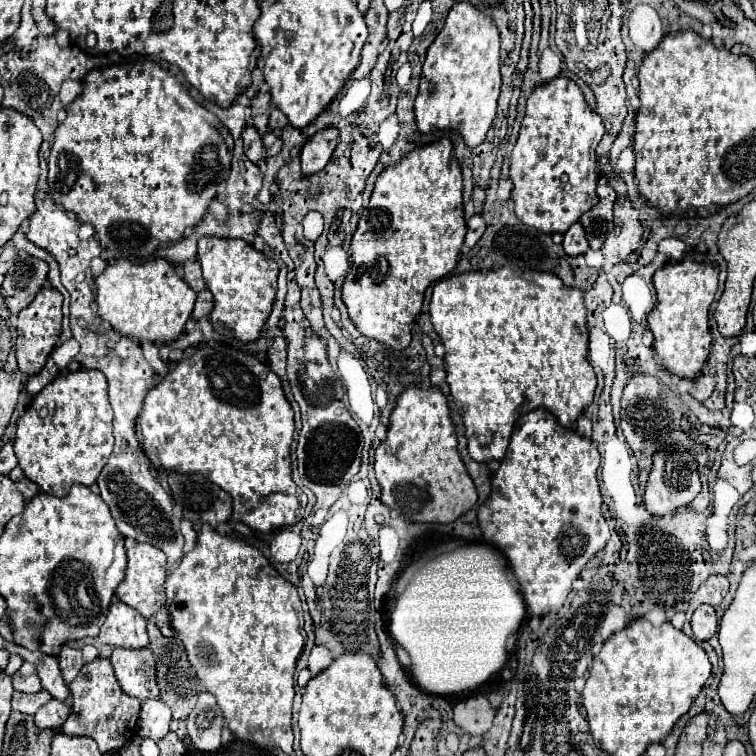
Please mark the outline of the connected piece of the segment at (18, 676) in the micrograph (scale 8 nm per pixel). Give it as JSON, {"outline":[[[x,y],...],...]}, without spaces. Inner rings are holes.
{"outline":[[[23,662],[23,666],[15,672],[13,688],[19,692],[29,692],[29,694],[37,694],[43,688],[39,682],[37,670],[29,662]]]}

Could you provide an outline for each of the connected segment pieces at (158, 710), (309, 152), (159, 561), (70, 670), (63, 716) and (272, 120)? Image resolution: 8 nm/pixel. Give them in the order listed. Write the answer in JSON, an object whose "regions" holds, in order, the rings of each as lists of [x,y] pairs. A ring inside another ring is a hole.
{"regions":[[[[149,700],[141,706],[141,714],[137,720],[137,736],[161,740],[169,732],[171,710],[161,700]]],[[[329,126],[319,130],[315,136],[311,136],[301,152],[301,168],[303,174],[315,174],[317,170],[323,170],[323,166],[329,162],[335,146],[337,146],[339,130]]],[[[135,544],[127,550],[127,570],[125,570],[125,578],[121,580],[121,584],[117,586],[115,596],[125,602],[127,606],[135,608],[141,616],[145,616],[147,620],[151,620],[157,610],[161,606],[165,606],[165,592],[163,592],[163,582],[167,578],[167,560],[165,554],[151,546],[151,544]]],[[[63,646],[63,652],[59,654],[59,668],[61,668],[63,680],[65,680],[67,686],[75,680],[75,676],[77,676],[79,670],[81,670],[81,666],[83,666],[81,650],[71,648],[71,646]]],[[[49,700],[47,704],[43,704],[37,712],[35,712],[35,726],[39,730],[57,730],[63,726],[63,722],[67,720],[71,712],[71,706],[67,702],[59,702],[59,700]]],[[[273,106],[271,112],[269,112],[269,130],[285,128],[285,126],[287,126],[287,116],[285,116],[281,110],[277,110],[277,108]]]]}

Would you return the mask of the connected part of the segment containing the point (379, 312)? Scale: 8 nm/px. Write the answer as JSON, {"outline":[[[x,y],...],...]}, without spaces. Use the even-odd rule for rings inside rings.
{"outline":[[[439,138],[433,144],[421,146],[423,150],[411,150],[397,164],[385,168],[375,180],[373,194],[367,208],[361,212],[357,230],[351,240],[353,270],[343,284],[343,302],[355,328],[373,340],[387,344],[393,350],[403,350],[411,342],[411,326],[421,312],[423,294],[435,280],[445,278],[459,260],[459,252],[465,240],[465,216],[463,216],[463,176],[461,164],[453,154],[449,138]]]}

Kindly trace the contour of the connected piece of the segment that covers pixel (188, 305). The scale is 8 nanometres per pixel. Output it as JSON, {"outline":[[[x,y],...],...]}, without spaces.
{"outline":[[[155,258],[145,264],[115,260],[95,278],[95,302],[99,316],[107,320],[113,330],[135,340],[177,340],[185,332],[185,322],[191,318],[195,298],[197,294],[179,276],[177,268],[163,258]]]}

